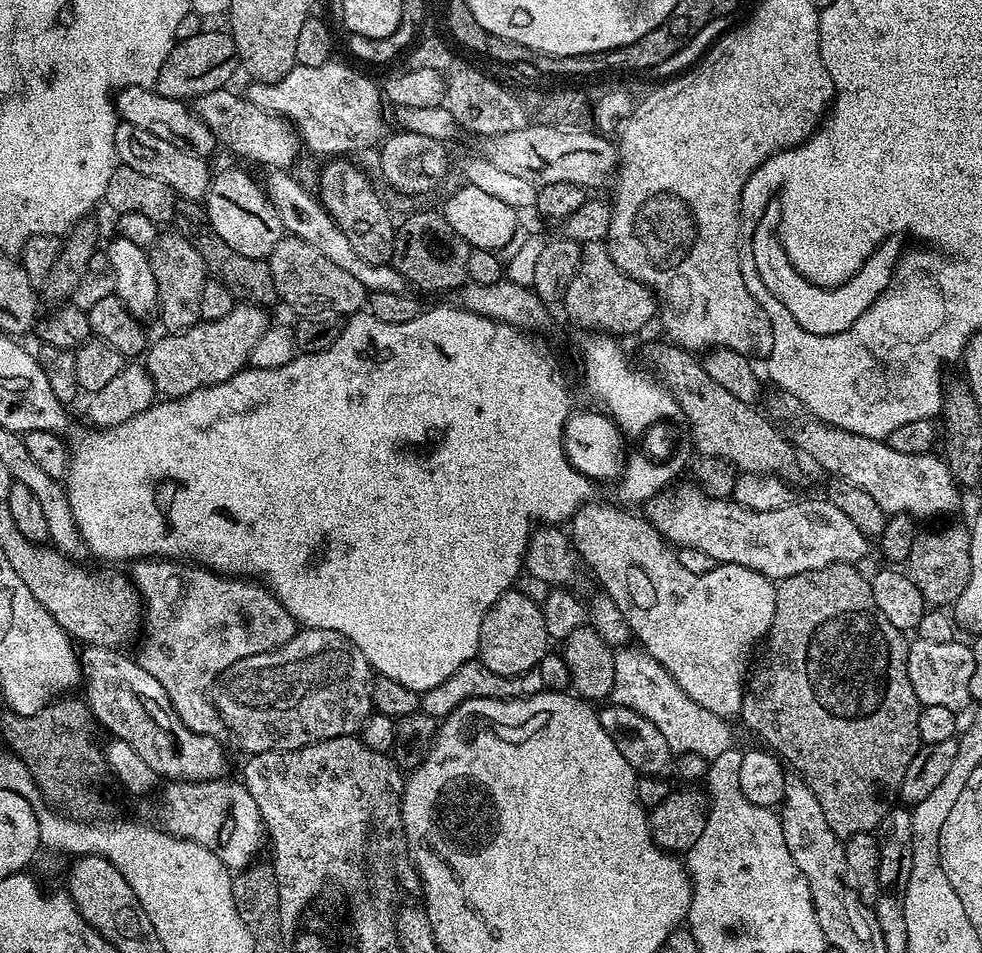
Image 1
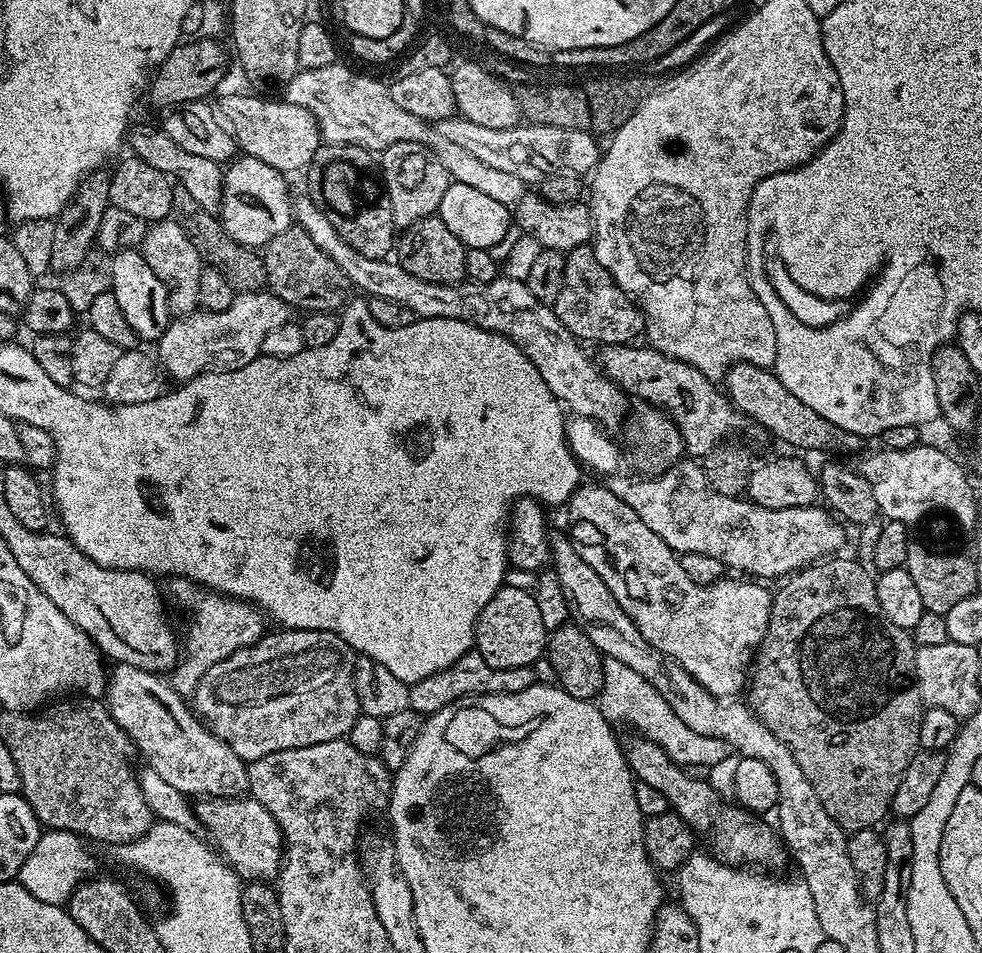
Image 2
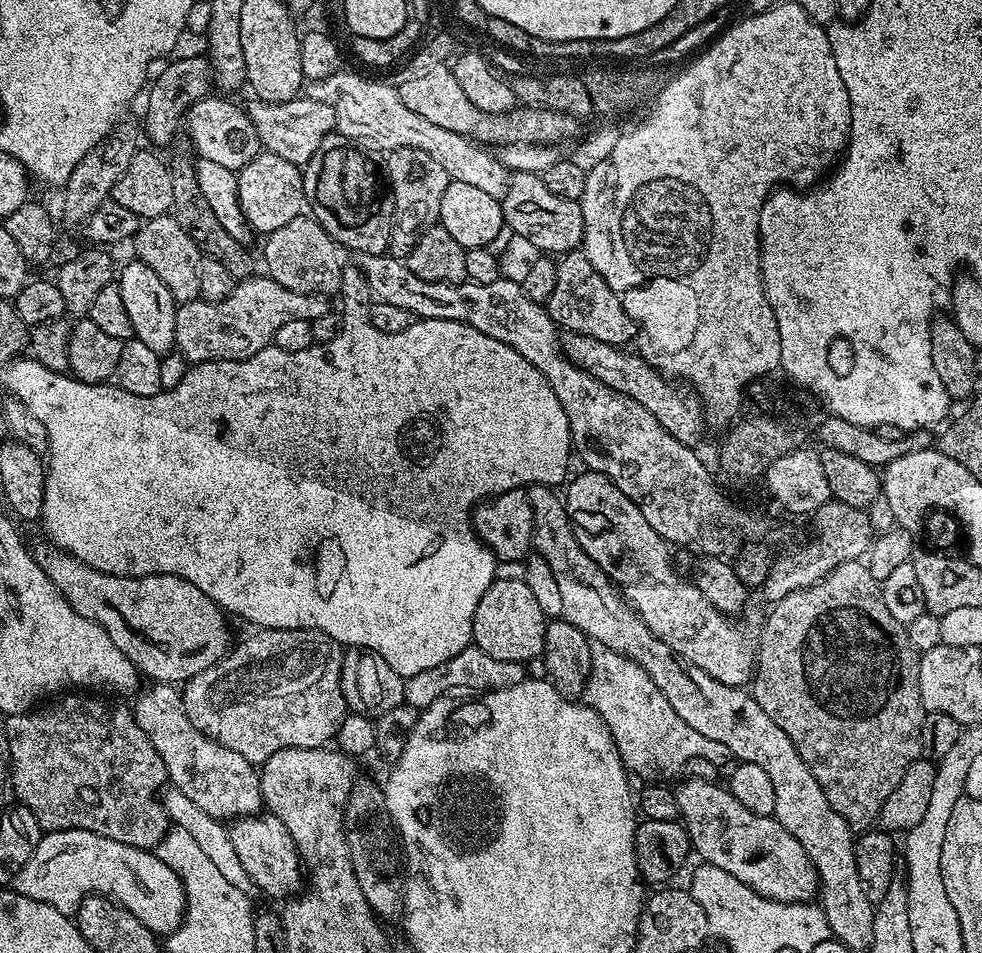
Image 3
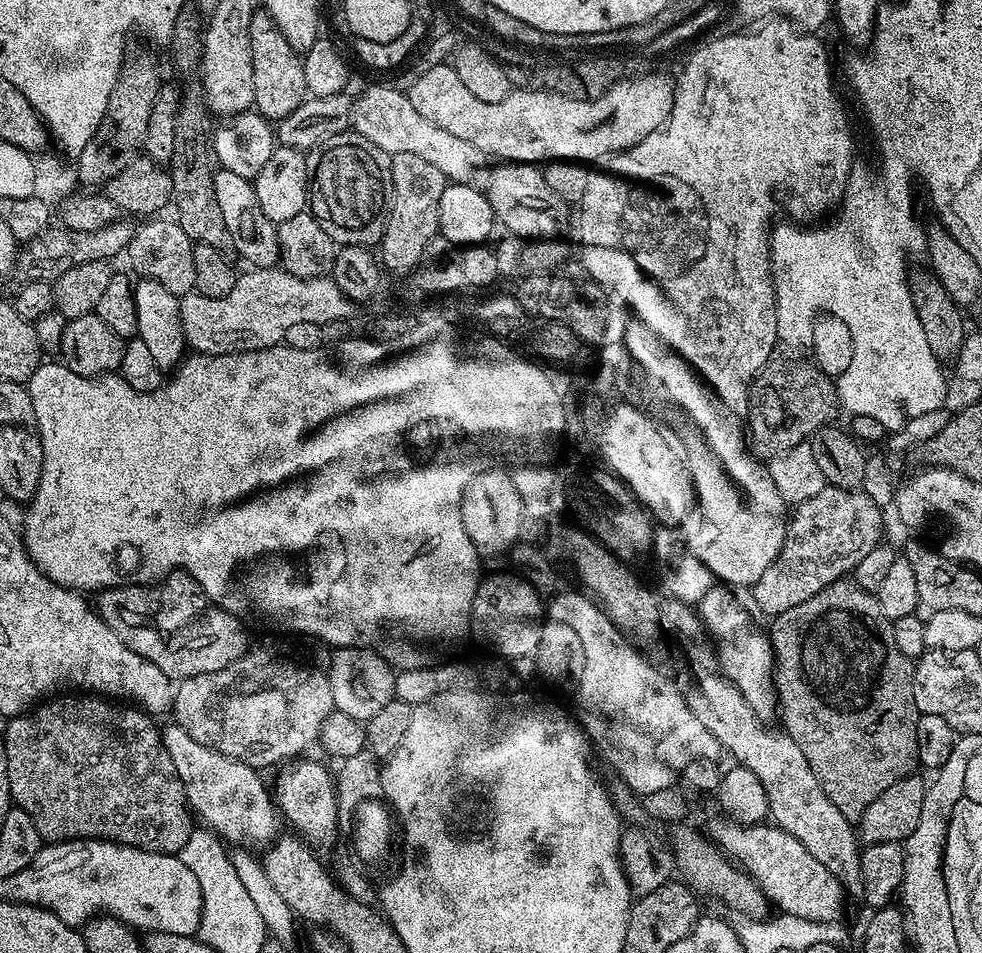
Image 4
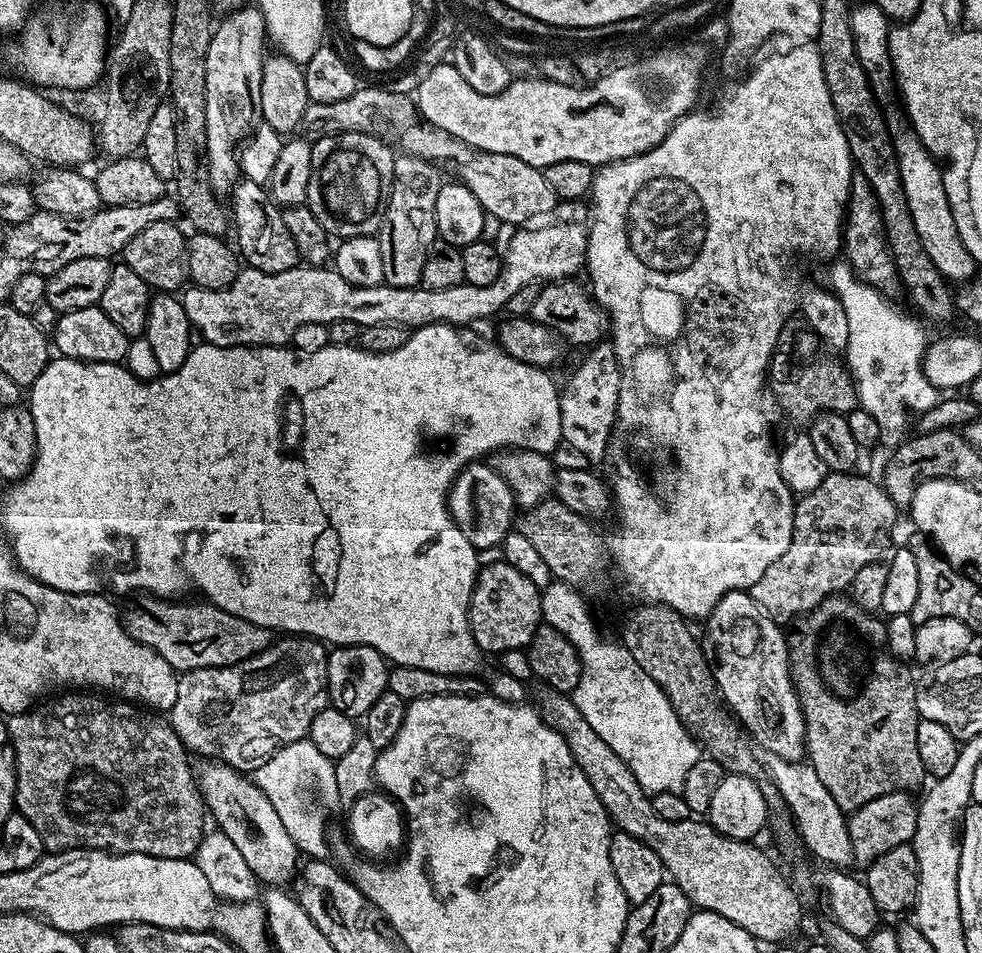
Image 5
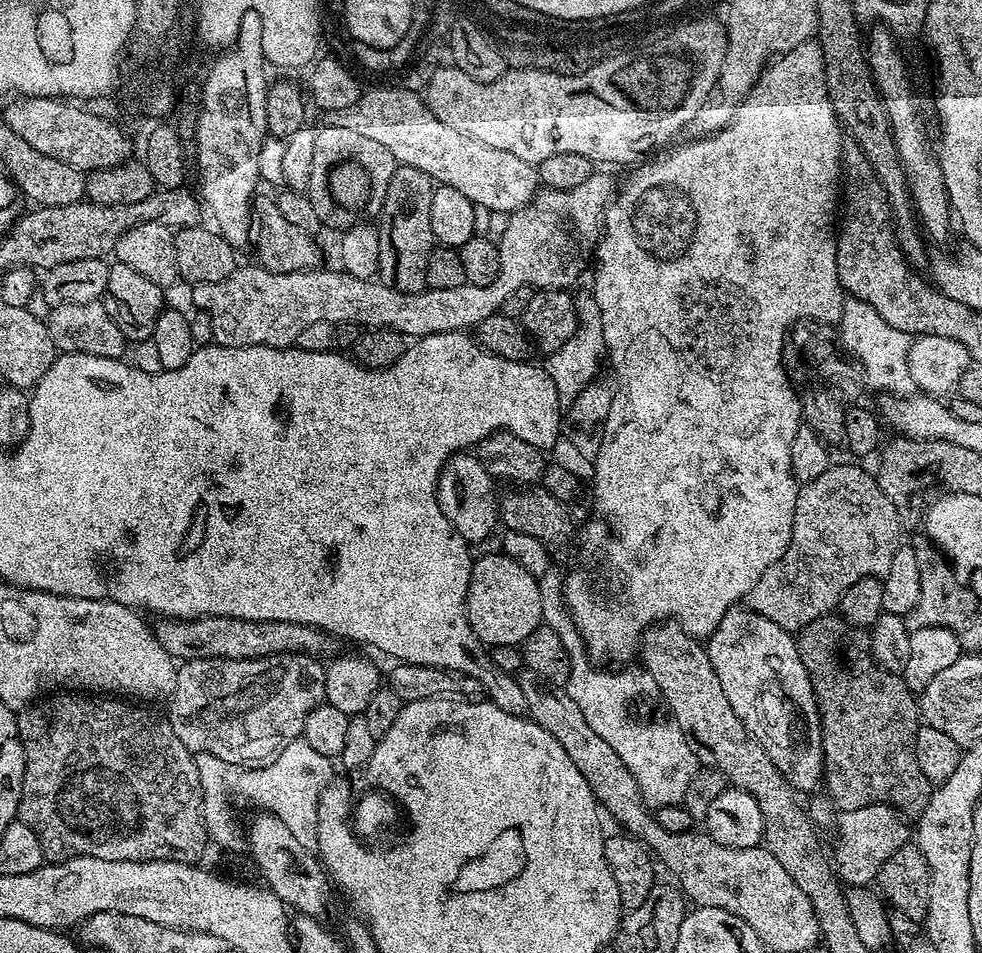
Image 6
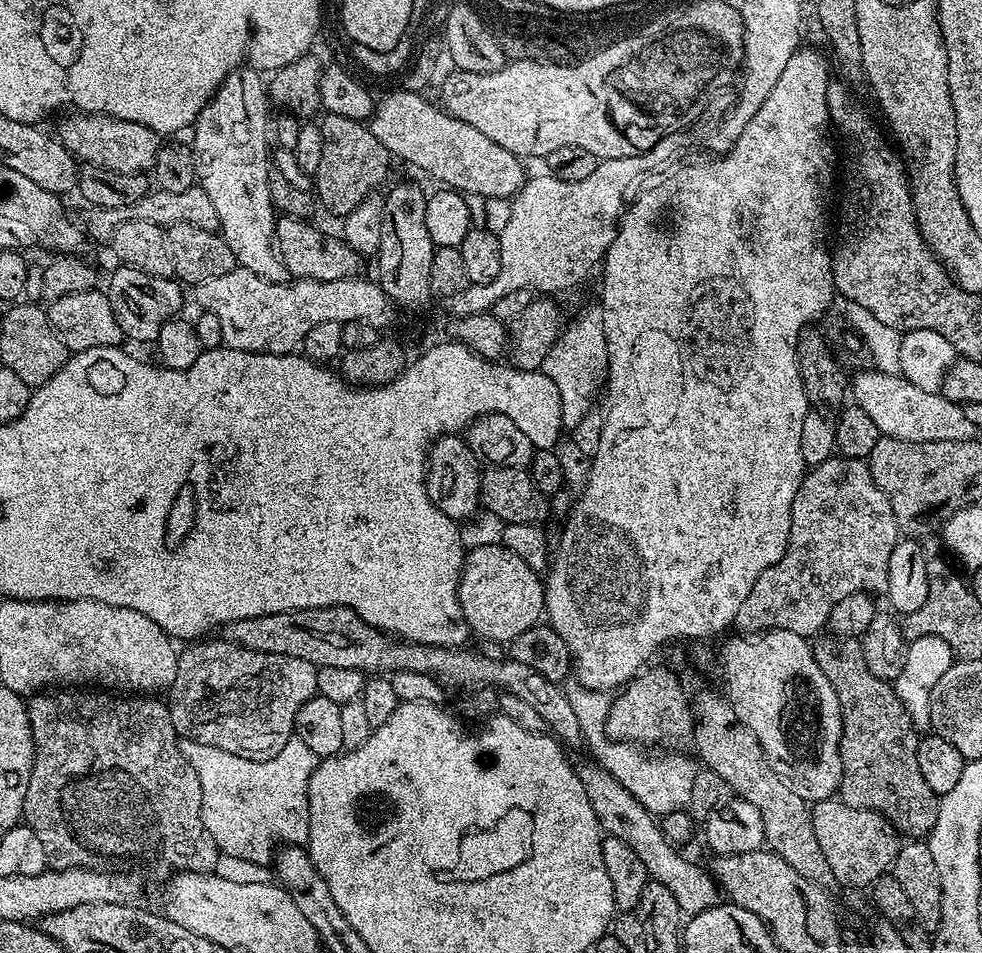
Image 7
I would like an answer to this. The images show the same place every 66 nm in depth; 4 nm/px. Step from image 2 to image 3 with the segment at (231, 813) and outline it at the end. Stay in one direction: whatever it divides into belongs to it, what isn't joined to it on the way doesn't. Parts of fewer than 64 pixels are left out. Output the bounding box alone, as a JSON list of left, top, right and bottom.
[230,814,302,902]

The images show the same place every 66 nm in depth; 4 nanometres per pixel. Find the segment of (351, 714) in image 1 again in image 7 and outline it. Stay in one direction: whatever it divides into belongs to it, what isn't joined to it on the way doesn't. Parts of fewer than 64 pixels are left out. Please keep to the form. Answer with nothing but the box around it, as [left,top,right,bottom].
[170,638,317,758]

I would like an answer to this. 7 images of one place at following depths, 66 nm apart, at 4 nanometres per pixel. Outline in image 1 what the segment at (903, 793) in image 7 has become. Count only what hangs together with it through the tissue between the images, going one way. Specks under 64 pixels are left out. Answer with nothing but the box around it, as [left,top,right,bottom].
[739,564,922,838]

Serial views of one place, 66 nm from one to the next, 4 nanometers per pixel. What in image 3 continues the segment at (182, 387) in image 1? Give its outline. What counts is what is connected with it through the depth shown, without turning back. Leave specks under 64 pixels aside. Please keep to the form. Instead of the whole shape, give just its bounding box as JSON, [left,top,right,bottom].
[176,274,330,365]

